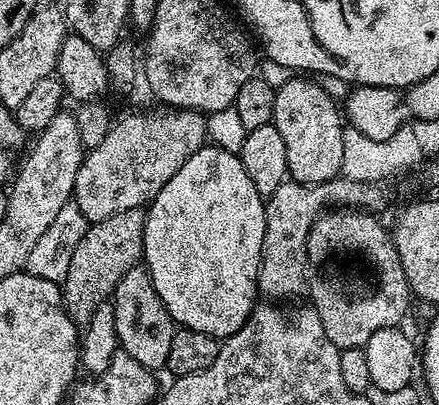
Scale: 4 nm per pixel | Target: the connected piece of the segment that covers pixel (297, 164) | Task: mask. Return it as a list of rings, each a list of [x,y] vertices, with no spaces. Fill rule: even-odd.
[[[293,76],[290,82],[276,87],[275,112],[272,126],[283,136],[283,144],[287,144],[287,168],[289,178],[302,182],[305,186],[318,186],[327,180],[338,177],[343,164],[343,132],[346,123],[343,121],[343,110],[339,102],[321,87],[317,80],[309,76]]]

